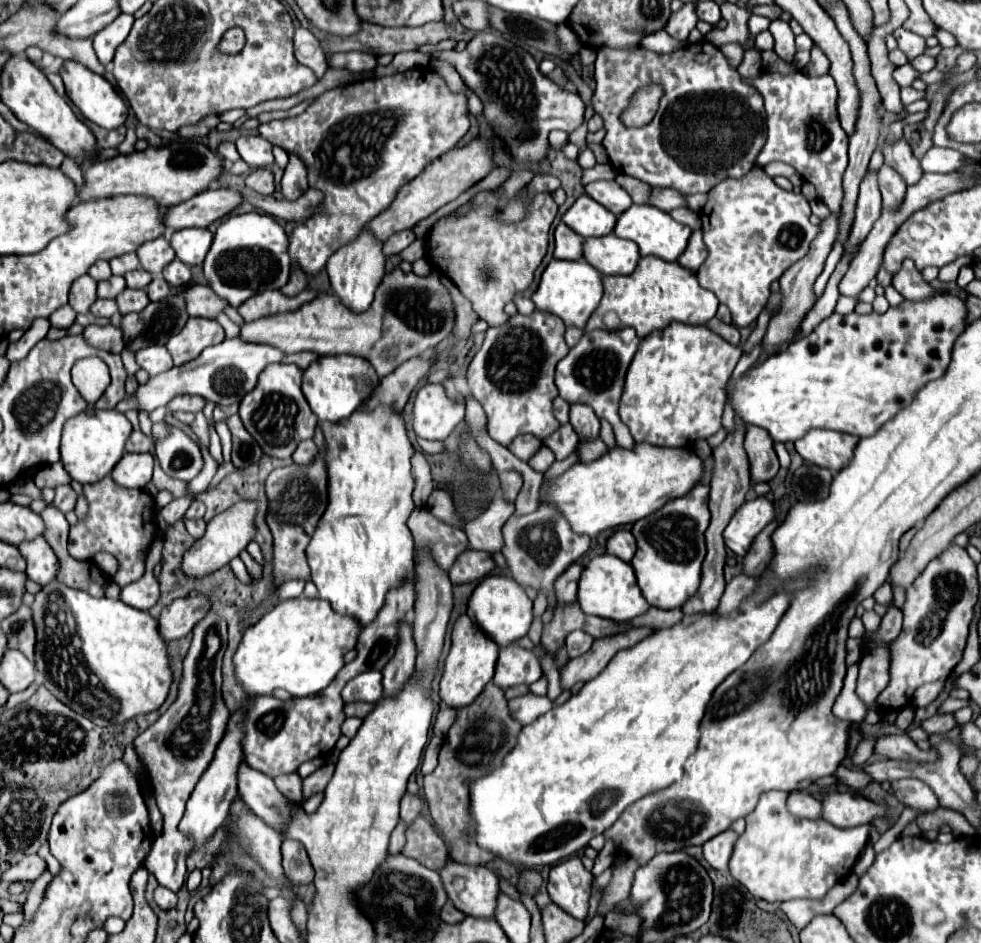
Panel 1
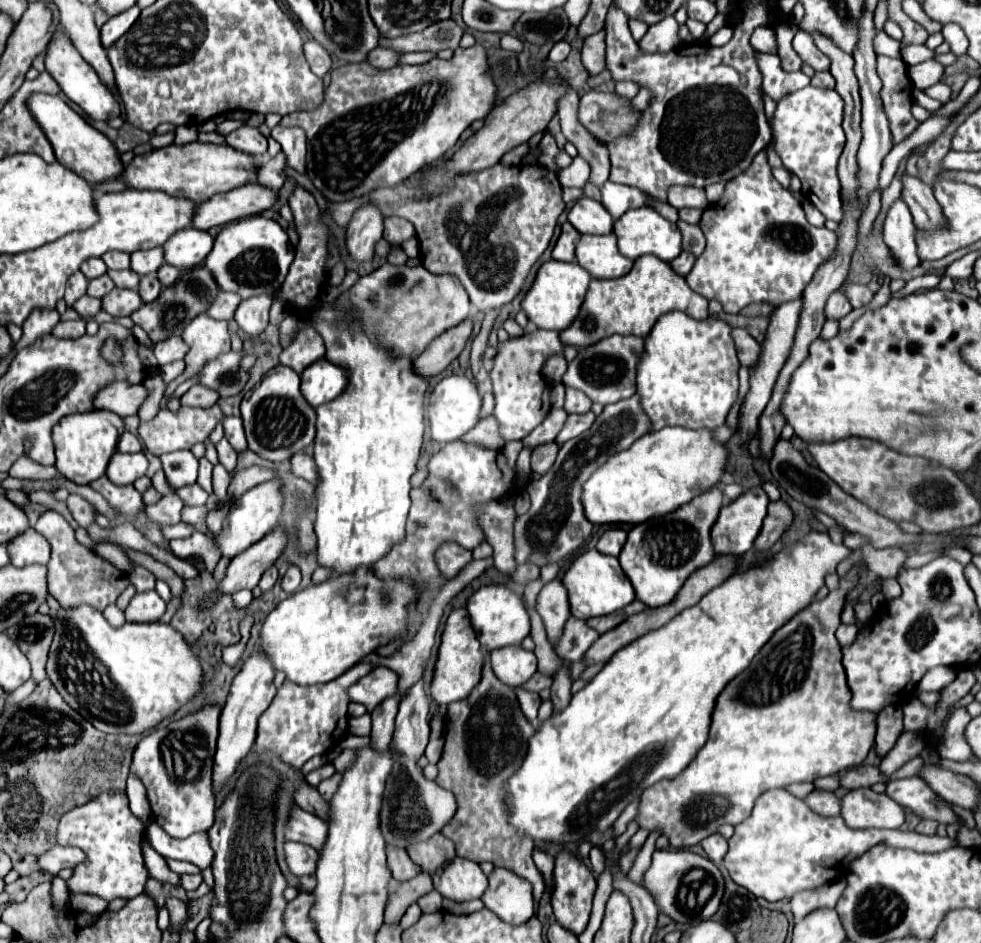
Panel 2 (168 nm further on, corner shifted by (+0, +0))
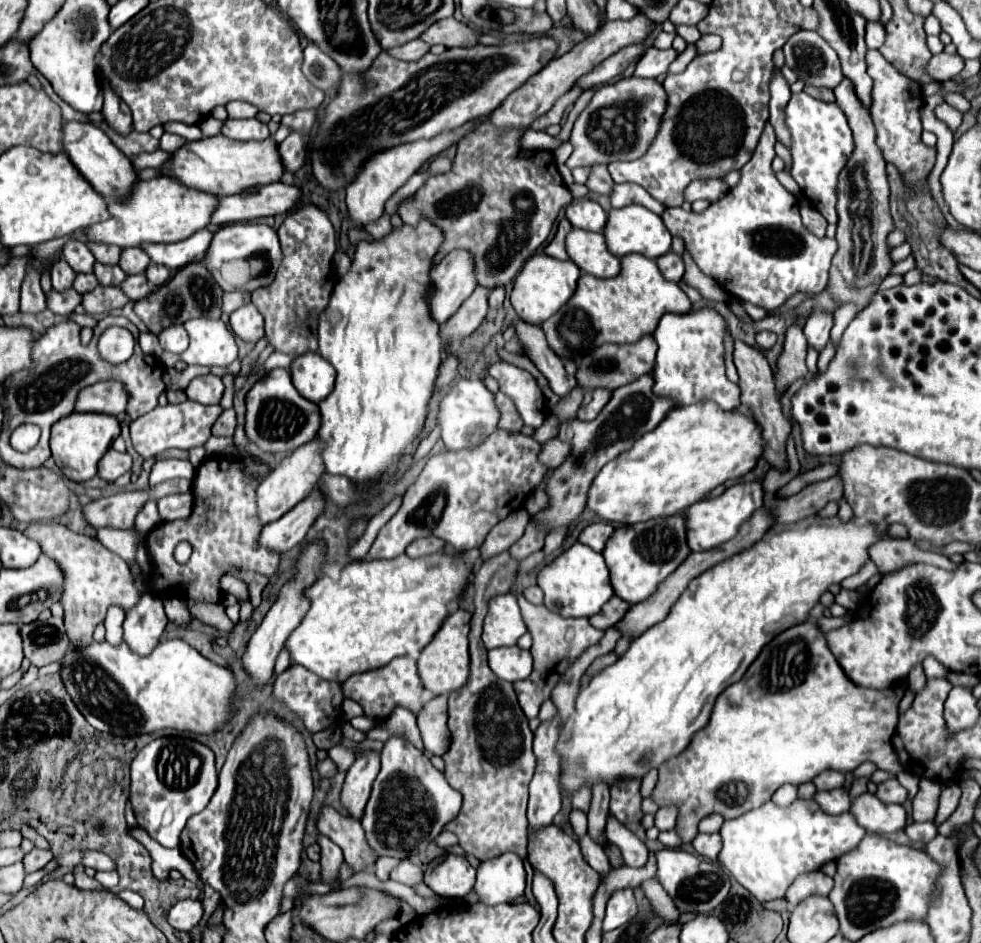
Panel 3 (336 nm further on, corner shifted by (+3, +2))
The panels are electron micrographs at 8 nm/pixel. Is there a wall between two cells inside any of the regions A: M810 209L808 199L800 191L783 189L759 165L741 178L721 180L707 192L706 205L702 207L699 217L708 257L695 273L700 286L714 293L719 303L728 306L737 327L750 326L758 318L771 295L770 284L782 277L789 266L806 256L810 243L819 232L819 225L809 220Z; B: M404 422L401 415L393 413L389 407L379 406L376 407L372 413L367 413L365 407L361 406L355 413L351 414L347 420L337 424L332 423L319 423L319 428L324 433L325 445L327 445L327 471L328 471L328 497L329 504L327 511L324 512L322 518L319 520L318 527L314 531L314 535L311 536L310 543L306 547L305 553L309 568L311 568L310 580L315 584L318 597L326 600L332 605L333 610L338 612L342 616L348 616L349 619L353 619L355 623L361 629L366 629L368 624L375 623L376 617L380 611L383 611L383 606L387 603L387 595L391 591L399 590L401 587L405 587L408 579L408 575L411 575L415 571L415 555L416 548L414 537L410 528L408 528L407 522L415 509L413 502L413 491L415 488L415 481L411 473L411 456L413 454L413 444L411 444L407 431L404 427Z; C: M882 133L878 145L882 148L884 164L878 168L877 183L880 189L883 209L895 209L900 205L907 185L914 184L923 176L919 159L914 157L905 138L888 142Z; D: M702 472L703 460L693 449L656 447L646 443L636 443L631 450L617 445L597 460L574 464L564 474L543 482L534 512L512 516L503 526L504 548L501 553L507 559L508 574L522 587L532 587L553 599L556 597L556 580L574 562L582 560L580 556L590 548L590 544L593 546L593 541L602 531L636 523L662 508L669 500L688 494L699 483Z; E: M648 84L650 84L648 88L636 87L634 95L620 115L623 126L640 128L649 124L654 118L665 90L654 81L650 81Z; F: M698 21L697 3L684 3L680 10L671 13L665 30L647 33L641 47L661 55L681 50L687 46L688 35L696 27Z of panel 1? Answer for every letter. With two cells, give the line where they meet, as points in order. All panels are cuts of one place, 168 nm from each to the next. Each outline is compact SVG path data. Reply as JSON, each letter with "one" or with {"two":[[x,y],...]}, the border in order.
{"A":"one","B":"one","C":{"two":[[884,163],[893,167],[907,184]]},"D":{"two":[[538,506],[550,506],[574,532],[587,535],[593,540]]},"E":"one","F":{"two":[[665,31],[678,39],[686,41]]}}

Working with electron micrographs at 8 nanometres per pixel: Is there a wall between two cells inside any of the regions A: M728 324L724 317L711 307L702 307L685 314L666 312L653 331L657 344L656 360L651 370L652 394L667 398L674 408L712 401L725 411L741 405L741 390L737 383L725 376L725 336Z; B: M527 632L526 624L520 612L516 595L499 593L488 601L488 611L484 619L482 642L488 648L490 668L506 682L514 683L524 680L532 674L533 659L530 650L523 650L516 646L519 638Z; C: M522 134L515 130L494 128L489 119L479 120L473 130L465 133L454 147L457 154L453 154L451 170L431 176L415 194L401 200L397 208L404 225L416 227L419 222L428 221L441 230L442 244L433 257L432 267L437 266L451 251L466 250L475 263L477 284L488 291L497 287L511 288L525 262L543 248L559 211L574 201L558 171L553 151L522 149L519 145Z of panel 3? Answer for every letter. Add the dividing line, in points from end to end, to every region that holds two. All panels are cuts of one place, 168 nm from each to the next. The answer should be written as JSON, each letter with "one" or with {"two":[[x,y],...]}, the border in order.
{"A":"one","B":{"two":[[515,645],[501,646],[488,649]]},"C":"one"}

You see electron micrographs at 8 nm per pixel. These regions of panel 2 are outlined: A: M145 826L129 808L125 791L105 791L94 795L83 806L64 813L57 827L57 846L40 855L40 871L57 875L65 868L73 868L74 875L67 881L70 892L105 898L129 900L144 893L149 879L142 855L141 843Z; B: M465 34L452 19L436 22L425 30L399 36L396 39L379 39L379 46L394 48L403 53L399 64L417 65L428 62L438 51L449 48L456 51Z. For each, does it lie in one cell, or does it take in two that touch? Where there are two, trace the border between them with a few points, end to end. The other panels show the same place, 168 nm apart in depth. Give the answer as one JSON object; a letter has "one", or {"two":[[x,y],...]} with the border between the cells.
{"A":{"two":[[57,845],[79,847],[86,855],[86,858],[74,869]]},"B":{"two":[[403,53],[427,51],[434,54]]}}

